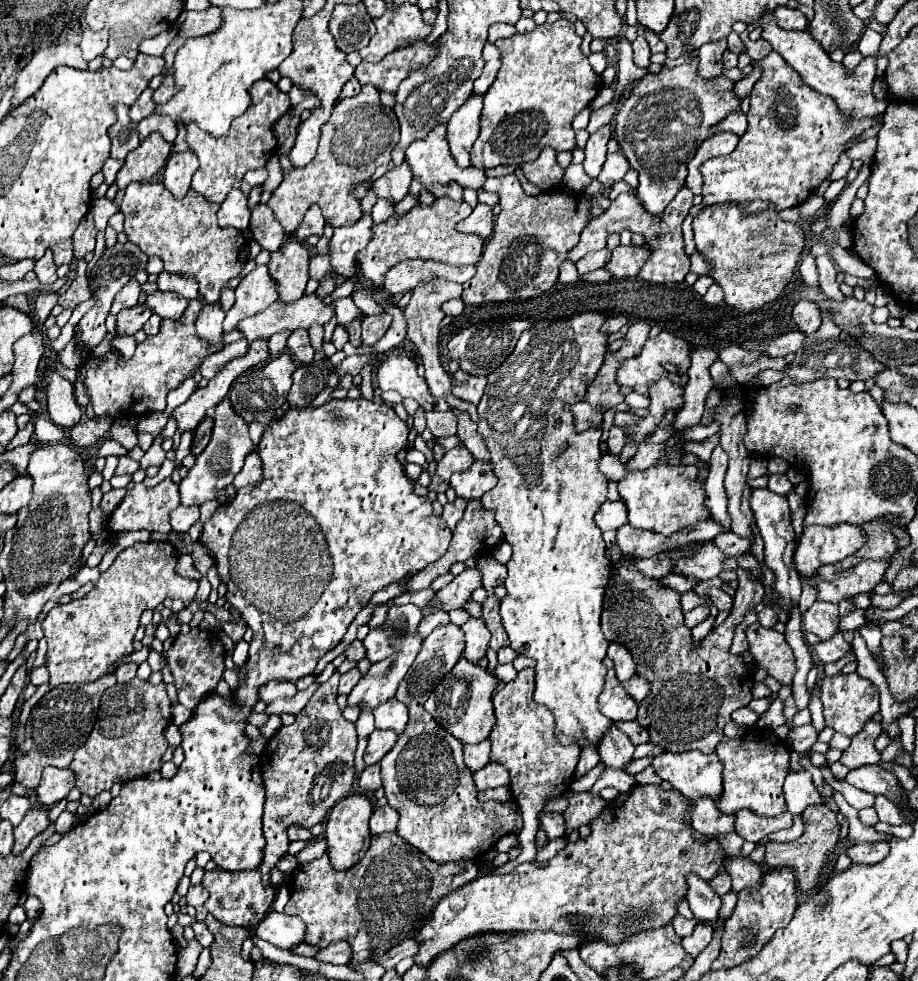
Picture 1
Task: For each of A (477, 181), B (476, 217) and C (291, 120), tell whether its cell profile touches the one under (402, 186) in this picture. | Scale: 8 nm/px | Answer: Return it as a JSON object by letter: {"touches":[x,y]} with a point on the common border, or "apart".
{"A":{"touches":[410,167]},"B":"apart","C":"apart"}

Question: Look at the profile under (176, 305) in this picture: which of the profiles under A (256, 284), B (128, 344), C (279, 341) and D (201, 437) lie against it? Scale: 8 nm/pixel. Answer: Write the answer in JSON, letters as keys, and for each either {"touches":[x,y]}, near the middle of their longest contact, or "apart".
{"A":"apart","B":"apart","C":"apart","D":"apart"}

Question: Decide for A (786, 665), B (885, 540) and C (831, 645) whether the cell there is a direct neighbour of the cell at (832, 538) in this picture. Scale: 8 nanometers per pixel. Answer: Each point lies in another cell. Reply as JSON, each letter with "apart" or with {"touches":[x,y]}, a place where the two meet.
{"A":"apart","B":{"touches":[847,555]},"C":"apart"}

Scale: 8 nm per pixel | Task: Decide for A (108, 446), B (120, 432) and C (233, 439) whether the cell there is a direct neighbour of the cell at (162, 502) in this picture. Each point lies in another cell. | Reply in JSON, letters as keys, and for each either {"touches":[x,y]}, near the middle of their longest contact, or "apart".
{"A":"apart","B":"apart","C":{"touches":[179,495]}}

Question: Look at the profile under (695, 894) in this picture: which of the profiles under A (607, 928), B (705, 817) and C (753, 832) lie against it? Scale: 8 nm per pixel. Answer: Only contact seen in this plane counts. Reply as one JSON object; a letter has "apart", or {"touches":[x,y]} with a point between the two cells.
{"A":{"touches":[696,875]},"B":"apart","C":"apart"}

